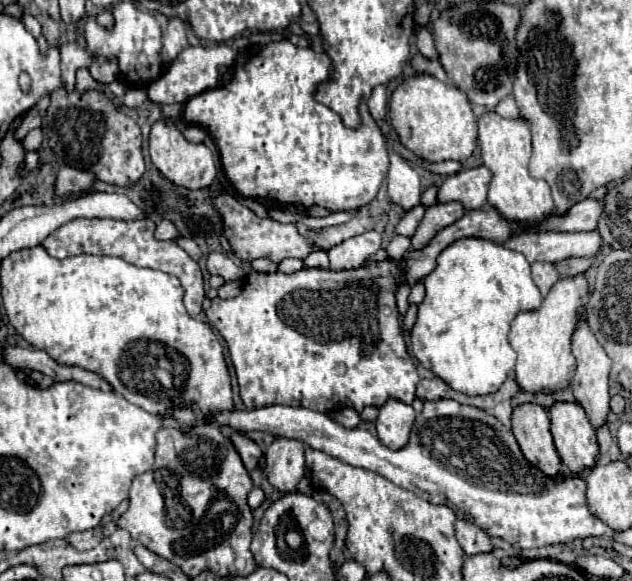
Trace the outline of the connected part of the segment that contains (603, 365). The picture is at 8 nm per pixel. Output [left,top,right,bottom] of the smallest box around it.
[570,306,610,428]

